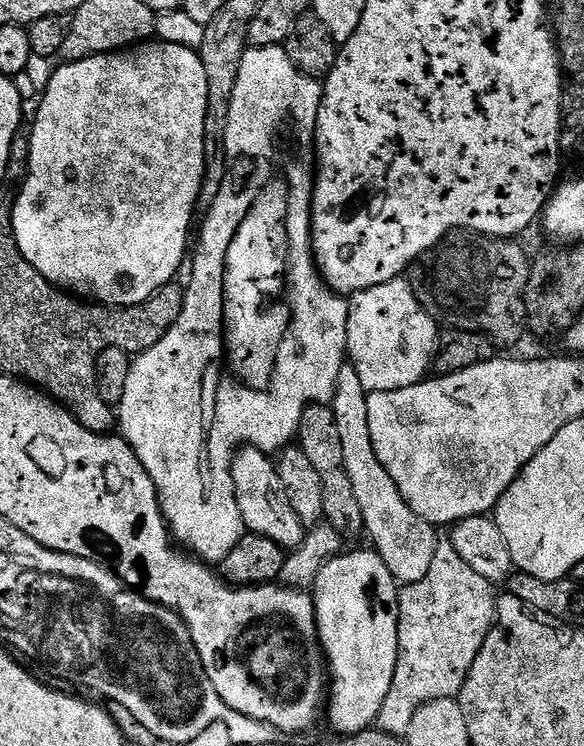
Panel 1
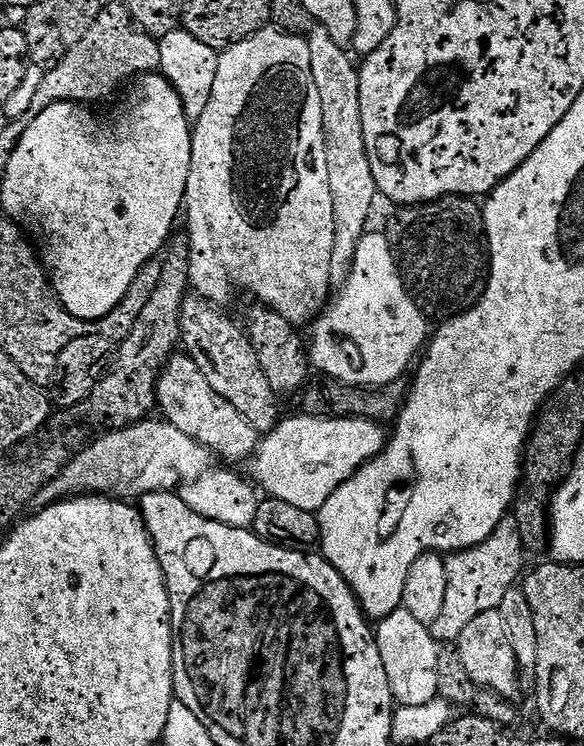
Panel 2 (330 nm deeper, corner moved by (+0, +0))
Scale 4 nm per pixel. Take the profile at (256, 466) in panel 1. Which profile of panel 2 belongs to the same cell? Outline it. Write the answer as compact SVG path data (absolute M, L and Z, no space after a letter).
M169 362L164 365L164 371L161 372L160 381L156 387L156 402L159 411L164 411L161 412L163 419L176 424L178 430L186 434L186 438L194 438L194 442L206 446L212 451L213 457L251 461L256 454L258 443L258 433L254 430L254 426L250 426L250 422L246 422L246 418L242 418L242 414L238 414L238 410L234 410L234 406L230 406L230 402L226 402L226 398L222 398L222 394L214 390L214 386L210 386L210 382L206 382L202 370L198 370L196 364L191 362L184 362L184 365L175 364Z

